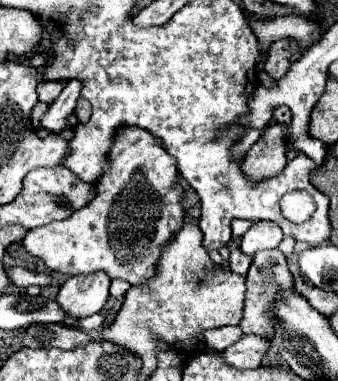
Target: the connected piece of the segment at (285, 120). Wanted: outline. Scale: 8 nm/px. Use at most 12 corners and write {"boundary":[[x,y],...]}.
{"boundary":[[279,106],[273,112],[273,120],[285,126],[289,134],[291,112],[287,106]]}

